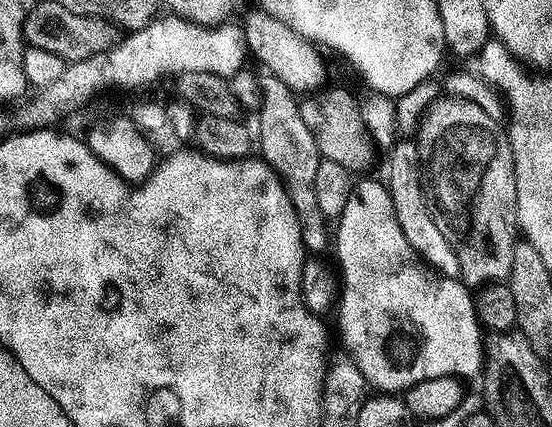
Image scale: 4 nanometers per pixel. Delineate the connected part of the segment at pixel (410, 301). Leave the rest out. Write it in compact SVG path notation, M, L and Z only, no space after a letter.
M391 223L391 251L387 251L387 255L379 255L379 251L371 251L371 255L367 255L367 271L371 271L371 275L363 275L363 271L351 271L351 291L341 291L341 298L337 304L337 316L339 315L340 321L343 322L343 339L351 350L350 358L376 392L403 393L407 388L433 377L466 375L465 373L475 376L480 374L485 358L485 339L482 334L479 336L481 322L475 314L472 292L459 279L440 275L438 271L428 267L427 262L415 252L413 245L405 241L405 233L401 233L401 225Z

